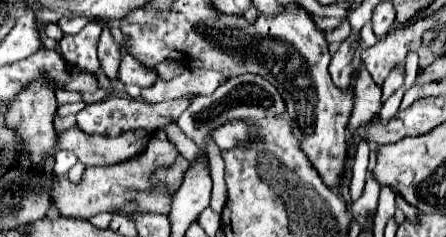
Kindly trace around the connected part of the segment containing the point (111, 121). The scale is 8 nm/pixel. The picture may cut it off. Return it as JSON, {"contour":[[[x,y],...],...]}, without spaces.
{"contour":[[[108,96],[108,100],[88,104],[84,110],[80,110],[76,114],[76,122],[78,122],[78,128],[82,132],[88,132],[88,136],[94,136],[94,134],[120,136],[122,132],[130,130],[128,124],[134,124],[136,130],[142,128],[142,130],[148,130],[148,132],[156,132],[158,128],[176,122],[176,118],[186,110],[186,106],[188,106],[188,96],[168,100],[168,102],[158,102],[158,104],[138,102],[138,100],[132,100],[132,98],[120,98],[120,96]]]}

